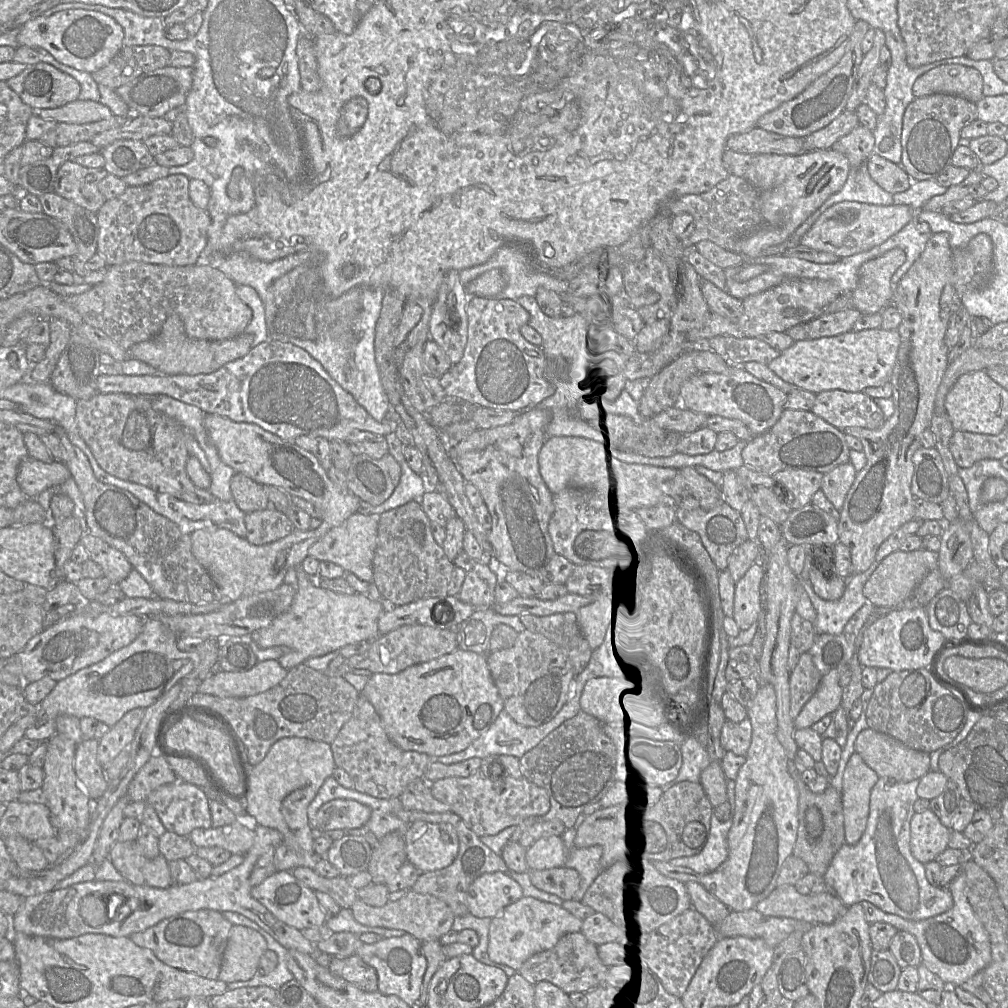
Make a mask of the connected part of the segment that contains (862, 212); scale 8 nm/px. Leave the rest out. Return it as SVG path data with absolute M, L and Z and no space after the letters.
M854 201L838 202L819 215L801 238L800 245L832 253L840 258L852 256L884 243L910 223L917 212L906 205L879 206Z

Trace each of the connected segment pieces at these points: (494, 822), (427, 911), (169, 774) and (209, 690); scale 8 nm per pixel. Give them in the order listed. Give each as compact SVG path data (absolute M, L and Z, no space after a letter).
M481 770L468 777L449 777L430 783L433 797L447 805L453 813L462 818L465 824L479 837L496 835L509 826L517 826L531 816L543 816L550 809L547 791L528 781L514 778L509 773L491 779Z
M409 890L400 900L389 901L383 907L369 906L358 898L350 910L355 920L364 926L403 930L420 942L440 940L444 934L452 930L455 918L453 911L445 902L412 890Z
M161 751L154 753L130 782L126 796L130 801L146 801L158 787L177 781L177 776Z
M278 660L258 661L251 669L243 672L218 671L211 673L199 686L198 691L221 698L236 697L243 698L263 693L279 684L287 675Z

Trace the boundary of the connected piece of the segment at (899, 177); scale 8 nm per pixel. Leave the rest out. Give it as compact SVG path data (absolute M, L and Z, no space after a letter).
M872 154L865 163L871 178L886 192L893 194L907 191L910 176L901 165Z

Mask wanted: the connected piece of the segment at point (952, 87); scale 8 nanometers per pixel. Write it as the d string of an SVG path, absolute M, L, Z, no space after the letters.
M945 64L935 67L917 78L913 84L915 97L943 93L961 96L972 103L983 98L983 77L969 66Z

